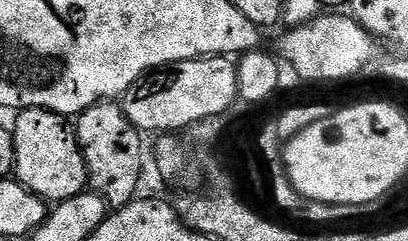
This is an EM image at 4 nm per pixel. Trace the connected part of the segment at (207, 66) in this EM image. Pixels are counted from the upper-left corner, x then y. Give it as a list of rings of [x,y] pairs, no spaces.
[[[206,55],[204,59],[188,59],[169,63],[137,80],[123,96],[123,106],[127,117],[142,133],[181,133],[184,127],[193,129],[197,122],[203,122],[215,114],[231,112],[232,103],[239,96],[239,73],[237,63],[227,55]]]

